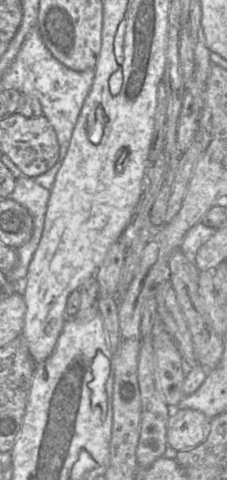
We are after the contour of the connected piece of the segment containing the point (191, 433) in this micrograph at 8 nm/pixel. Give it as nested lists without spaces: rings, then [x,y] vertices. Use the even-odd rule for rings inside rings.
[[[178,410],[168,419],[167,445],[177,452],[197,447],[207,439],[210,421],[201,411]]]

